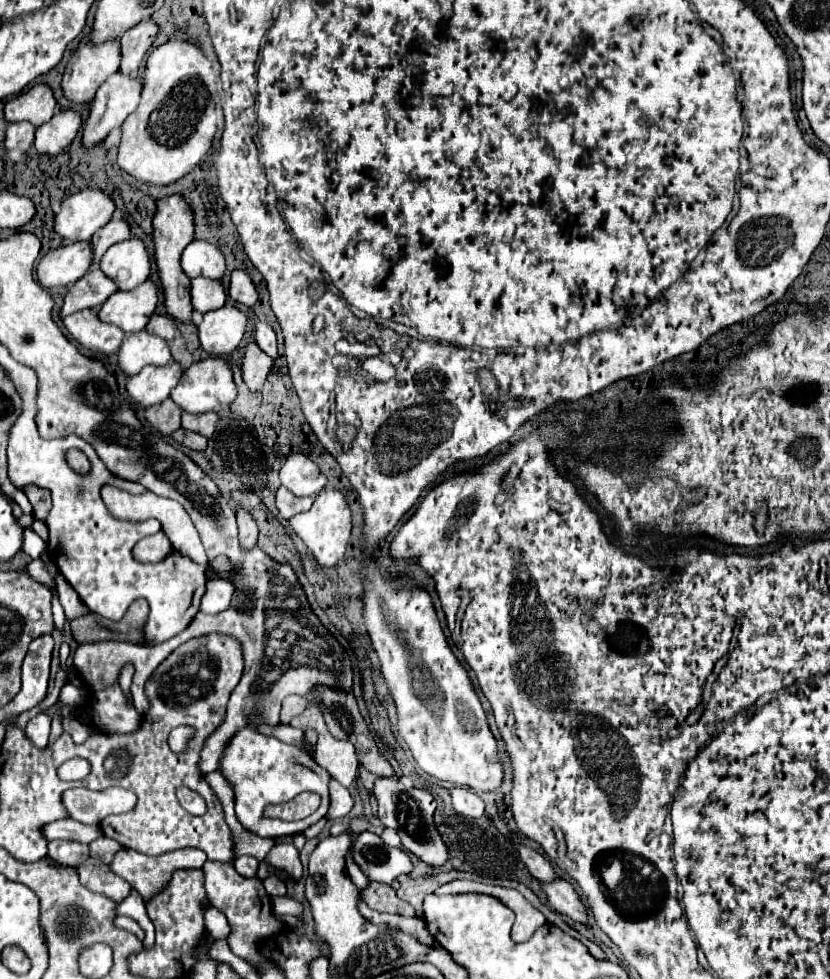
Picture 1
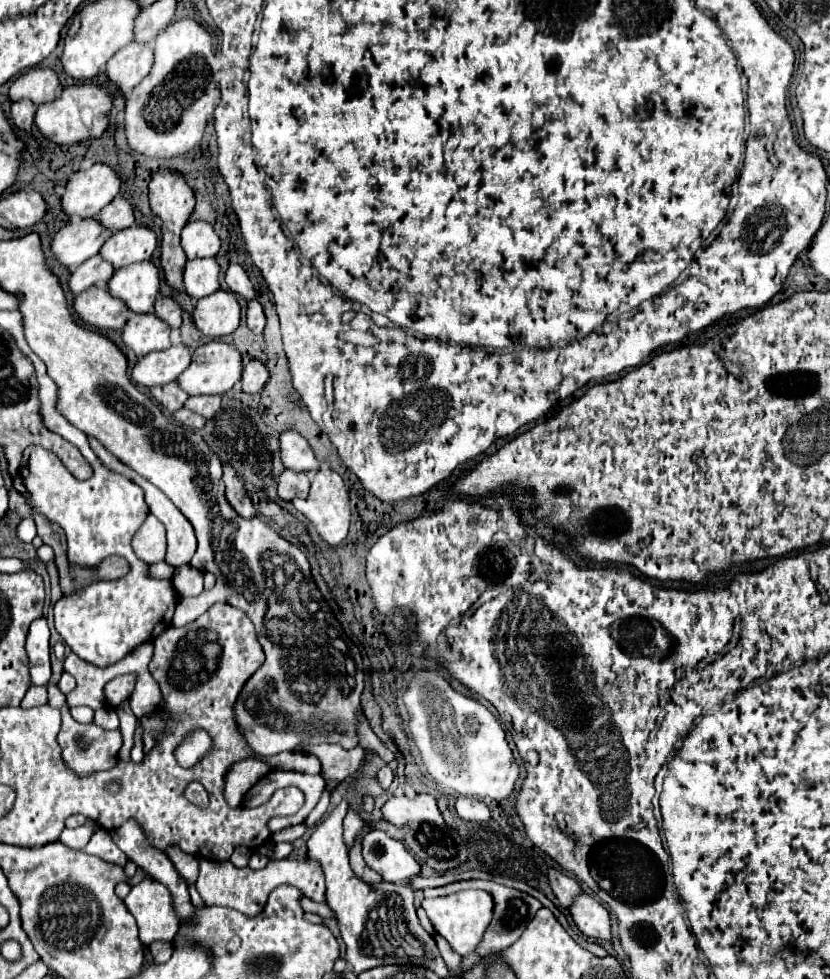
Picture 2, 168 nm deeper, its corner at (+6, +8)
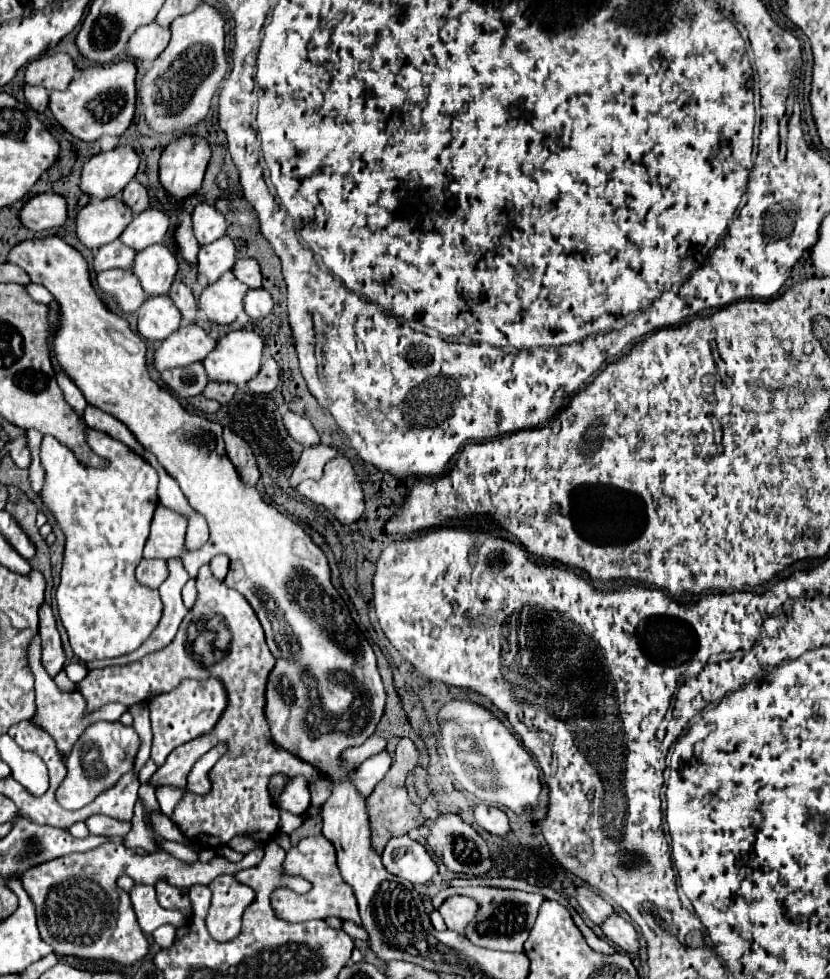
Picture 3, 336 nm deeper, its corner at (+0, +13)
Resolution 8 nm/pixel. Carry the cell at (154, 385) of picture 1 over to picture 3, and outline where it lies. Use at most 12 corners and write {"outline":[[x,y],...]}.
{"outline":[[186,324],[160,342],[154,368],[164,372],[200,362],[216,340]]}

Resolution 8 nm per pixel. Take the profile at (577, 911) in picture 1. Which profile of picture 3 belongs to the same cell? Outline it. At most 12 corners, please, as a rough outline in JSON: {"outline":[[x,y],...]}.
{"outline":[[610,914],[600,930],[618,948],[638,954],[634,926]]}

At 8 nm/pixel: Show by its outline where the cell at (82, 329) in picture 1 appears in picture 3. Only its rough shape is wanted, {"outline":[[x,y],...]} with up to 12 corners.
{"outline":[[106,270],[98,288],[134,314],[146,294],[130,270]]}

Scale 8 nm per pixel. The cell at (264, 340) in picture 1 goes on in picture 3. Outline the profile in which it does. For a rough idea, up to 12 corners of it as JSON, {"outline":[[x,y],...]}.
{"outline":[[264,288],[248,290],[244,312],[262,320],[272,310],[272,298]]}

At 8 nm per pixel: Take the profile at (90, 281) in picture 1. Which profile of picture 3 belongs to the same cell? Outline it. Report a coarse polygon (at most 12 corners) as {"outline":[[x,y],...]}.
{"outline":[[114,240],[94,252],[94,272],[130,268],[134,250]]}

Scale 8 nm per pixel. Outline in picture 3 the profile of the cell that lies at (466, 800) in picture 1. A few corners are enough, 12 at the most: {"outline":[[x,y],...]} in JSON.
{"outline":[[474,806],[474,820],[490,834],[510,830],[506,814],[496,806]]}

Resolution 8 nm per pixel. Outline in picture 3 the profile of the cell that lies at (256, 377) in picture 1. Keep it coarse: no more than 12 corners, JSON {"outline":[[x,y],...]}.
{"outline":[[262,360],[260,372],[248,382],[254,394],[268,394],[280,382],[276,360]]}

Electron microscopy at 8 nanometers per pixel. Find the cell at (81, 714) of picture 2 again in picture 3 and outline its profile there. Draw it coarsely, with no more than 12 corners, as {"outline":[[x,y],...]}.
{"outline":[[40,638],[28,650],[36,678],[36,722],[70,752],[88,724],[116,722],[126,706],[86,712],[76,692],[60,692],[42,666]]}

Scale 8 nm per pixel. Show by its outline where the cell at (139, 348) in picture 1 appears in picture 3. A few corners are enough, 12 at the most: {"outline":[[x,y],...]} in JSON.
{"outline":[[168,296],[146,298],[138,334],[152,342],[182,324]]}

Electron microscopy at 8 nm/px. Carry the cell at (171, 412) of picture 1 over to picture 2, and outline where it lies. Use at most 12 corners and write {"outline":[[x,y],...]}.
{"outline":[[178,381],[152,387],[166,411],[178,411],[188,399]]}

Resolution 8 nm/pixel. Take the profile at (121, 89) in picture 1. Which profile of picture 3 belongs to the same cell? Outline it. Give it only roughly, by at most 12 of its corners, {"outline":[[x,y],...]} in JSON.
{"outline":[[156,22],[140,26],[126,54],[152,62],[168,46],[170,30]]}

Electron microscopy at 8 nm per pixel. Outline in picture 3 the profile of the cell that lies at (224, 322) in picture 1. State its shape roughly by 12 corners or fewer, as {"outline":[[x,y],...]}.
{"outline":[[226,272],[198,304],[210,322],[232,324],[248,286]]}

